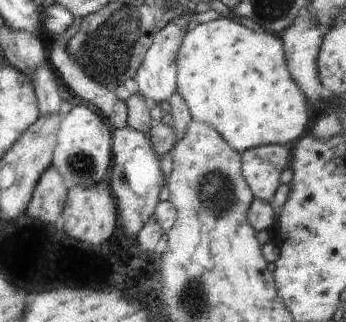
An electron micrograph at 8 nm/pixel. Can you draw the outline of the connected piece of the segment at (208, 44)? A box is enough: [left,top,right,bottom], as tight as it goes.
[176,17,314,153]

